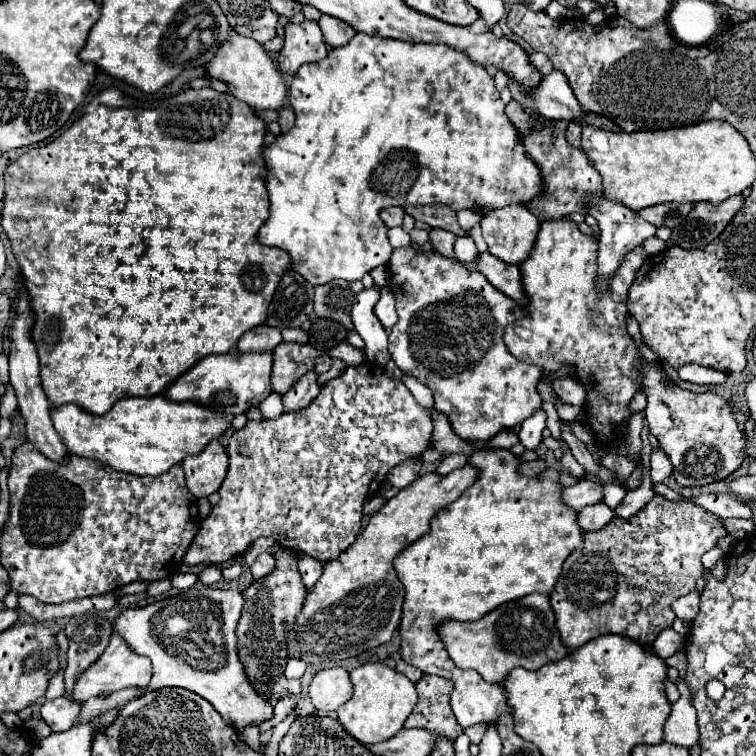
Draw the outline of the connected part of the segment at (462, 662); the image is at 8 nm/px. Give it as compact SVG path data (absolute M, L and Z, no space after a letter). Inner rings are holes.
M541 593L509 601L477 621L443 621L435 633L459 669L475 669L483 679L499 685L505 683L509 671L515 667L535 671L551 661L563 659L569 653L559 639L549 595Z

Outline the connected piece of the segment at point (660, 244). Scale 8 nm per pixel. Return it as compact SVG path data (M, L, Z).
M649 237L645 243L643 243L643 251L647 251L647 255L657 255L659 251L665 251L667 245L665 241L661 241L659 237Z

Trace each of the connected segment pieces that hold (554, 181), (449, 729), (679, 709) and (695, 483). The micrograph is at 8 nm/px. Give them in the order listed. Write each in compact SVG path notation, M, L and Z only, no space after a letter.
M553 121L551 125L545 125L541 131L533 131L527 137L523 137L525 153L533 159L533 163L541 171L543 189L541 193L527 203L527 209L543 219L555 219L569 213L583 213L589 215L591 203L589 199L601 199L603 197L603 185L601 175L595 167L591 167L589 159L583 153L575 153L575 147L571 147L565 141L565 129L567 121Z
M423 675L417 683L419 701L405 721L405 729L421 727L455 739L461 727L451 711L451 681L437 675Z
M679 679L677 683L681 699L673 703L671 715L665 725L665 741L671 741L675 745L691 747L699 741L699 727L697 727L697 711L693 707L691 691L689 687Z
M645 361L639 373L641 391L647 397L645 417L649 429L673 463L673 475L677 483L687 487L701 487L731 475L743 461L745 439L743 433L739 433L737 421L733 419L727 401L713 393L683 391L665 379L665 369L657 363Z

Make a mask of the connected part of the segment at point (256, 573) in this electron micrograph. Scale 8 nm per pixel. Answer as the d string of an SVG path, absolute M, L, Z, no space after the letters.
M261 553L255 563L251 565L251 573L255 579L261 579L263 575L269 575L275 569L275 559L271 553Z

